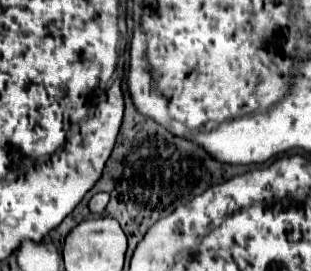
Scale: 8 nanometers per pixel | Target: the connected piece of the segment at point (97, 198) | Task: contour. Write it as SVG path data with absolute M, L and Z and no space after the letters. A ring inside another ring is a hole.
M96 193L96 195L90 199L90 205L88 205L88 207L90 207L92 213L104 213L108 201L110 201L110 195L108 195L108 193Z

